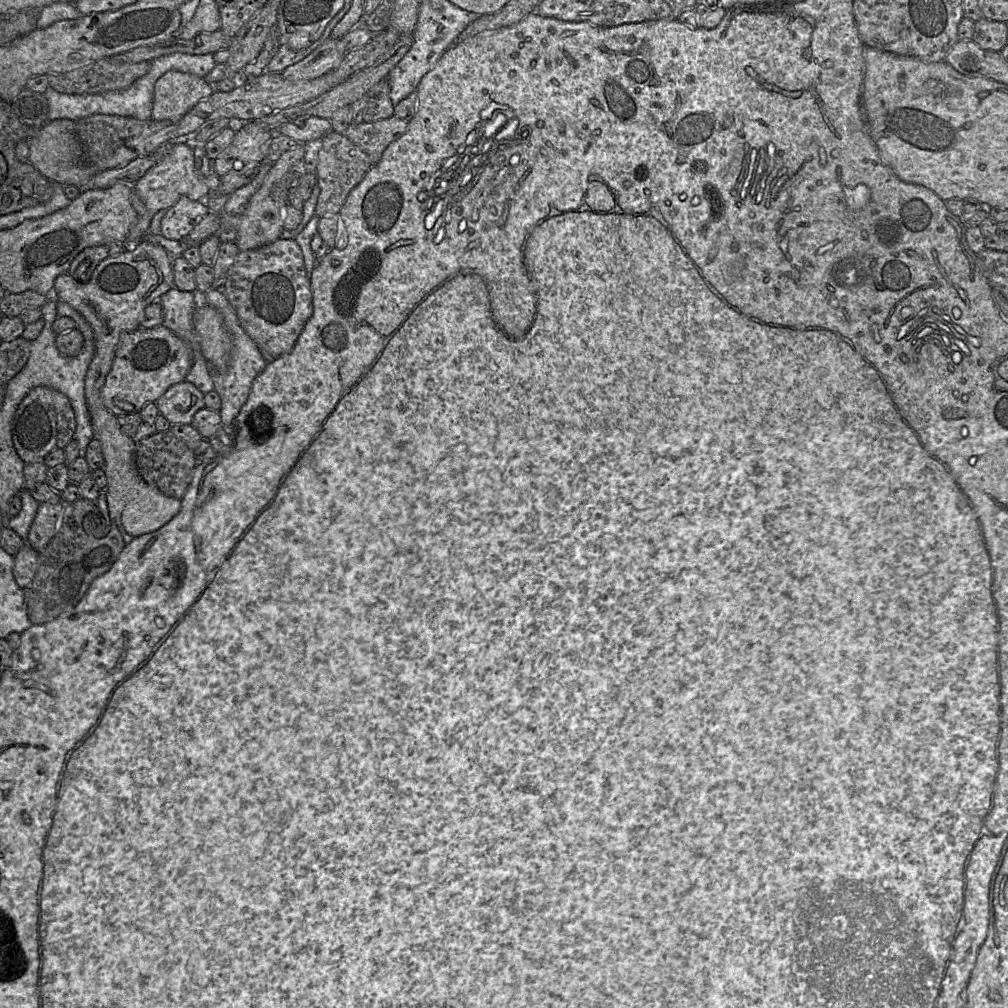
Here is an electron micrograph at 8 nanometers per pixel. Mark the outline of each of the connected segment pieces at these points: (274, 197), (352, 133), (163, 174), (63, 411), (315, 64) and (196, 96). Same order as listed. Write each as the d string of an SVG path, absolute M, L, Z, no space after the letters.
M298 143L294 148L284 152L280 158L271 165L261 187L250 198L244 210L236 215L225 212L220 214L221 229L233 229L237 232L236 245L240 251L256 249L280 239L283 228L283 214L288 204L288 172L297 162L303 160L305 145Z
M392 116L376 122L350 124L343 133L364 151L371 166L377 164L387 146L401 137L408 128L408 121Z
M176 141L169 152L134 183L132 189L145 203L147 212L138 216L136 223L131 227L126 239L127 250L136 247L143 240L153 216L159 210L169 209L182 197L197 201L205 200L210 195L210 186L199 178L194 166L193 148L186 141Z
M48 387L33 388L19 404L12 421L12 440L26 463L41 462L54 449L63 449L74 438L76 420L69 399Z
M328 38L305 59L290 65L281 75L290 81L311 80L336 70L347 53L343 40Z
M168 71L155 83L151 118L154 121L178 121L213 92L213 85L204 78Z

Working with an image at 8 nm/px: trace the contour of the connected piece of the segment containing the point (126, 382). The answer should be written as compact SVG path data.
M163 325L122 333L101 392L105 407L116 417L140 413L147 403L156 403L171 386L186 379L193 359L192 349Z

